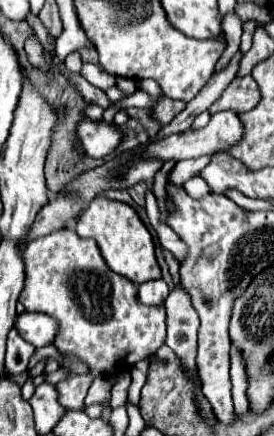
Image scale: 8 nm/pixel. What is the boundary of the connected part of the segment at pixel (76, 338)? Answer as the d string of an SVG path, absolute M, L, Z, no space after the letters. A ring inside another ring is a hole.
M68 227L54 231L26 245L24 263L26 283L20 303L26 311L56 317L60 323L54 341L58 351L80 357L92 369L90 375L72 373L56 385L66 409L84 409L84 397L94 377L114 375L124 367L130 369L164 345L164 307L140 303L138 287L106 265L94 239L76 237L76 231L68 231Z

